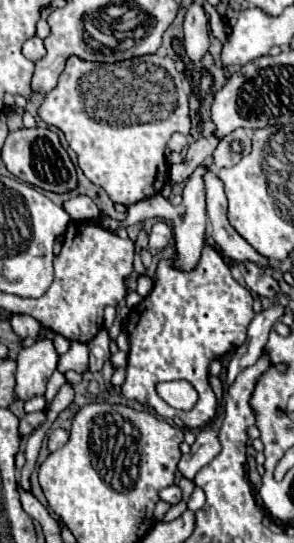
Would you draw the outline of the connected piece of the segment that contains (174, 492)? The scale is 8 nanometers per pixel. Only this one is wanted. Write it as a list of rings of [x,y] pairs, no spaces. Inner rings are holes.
[[[170,485],[170,487],[166,487],[166,489],[162,489],[162,491],[160,491],[160,499],[168,501],[170,505],[178,503],[178,501],[180,501],[180,497],[182,497],[182,489],[180,489],[178,485]]]

